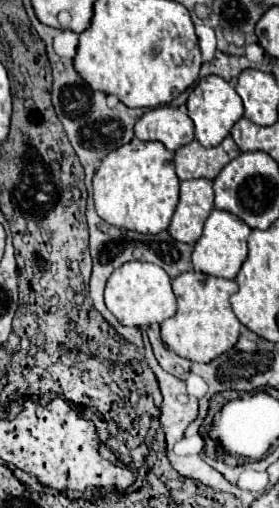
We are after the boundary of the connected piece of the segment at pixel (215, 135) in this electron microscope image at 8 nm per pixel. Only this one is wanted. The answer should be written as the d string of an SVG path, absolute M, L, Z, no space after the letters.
M207 76L199 80L199 84L191 90L189 100L187 100L187 110L189 110L187 112L189 118L195 122L195 138L205 148L211 148L211 146L221 144L223 138L229 136L233 124L243 116L243 102L227 80L219 76Z

